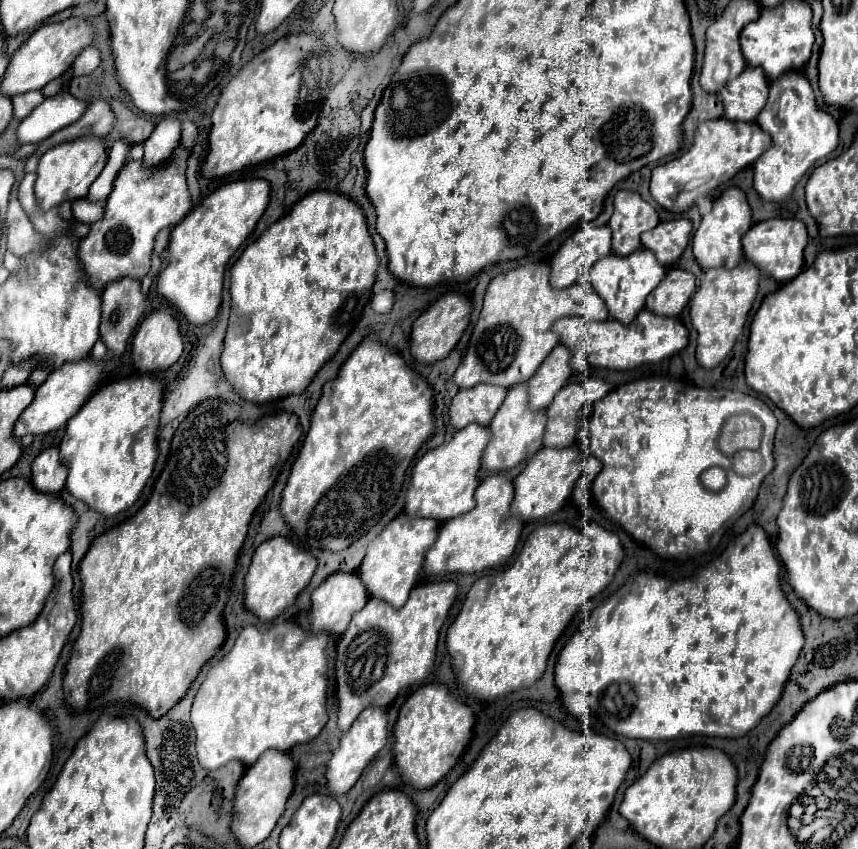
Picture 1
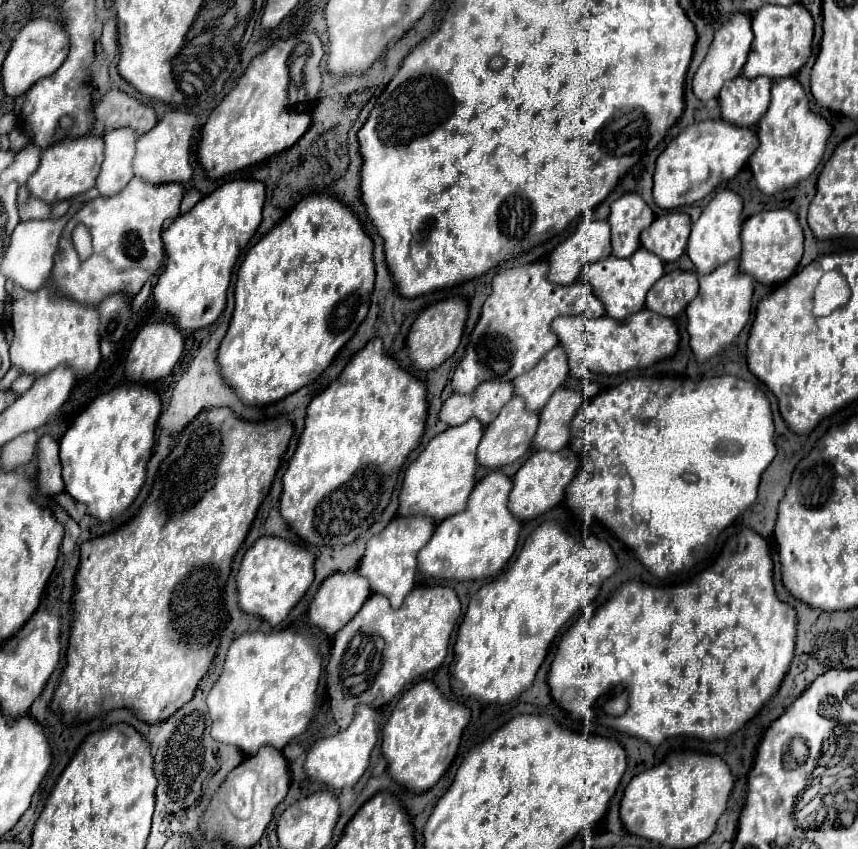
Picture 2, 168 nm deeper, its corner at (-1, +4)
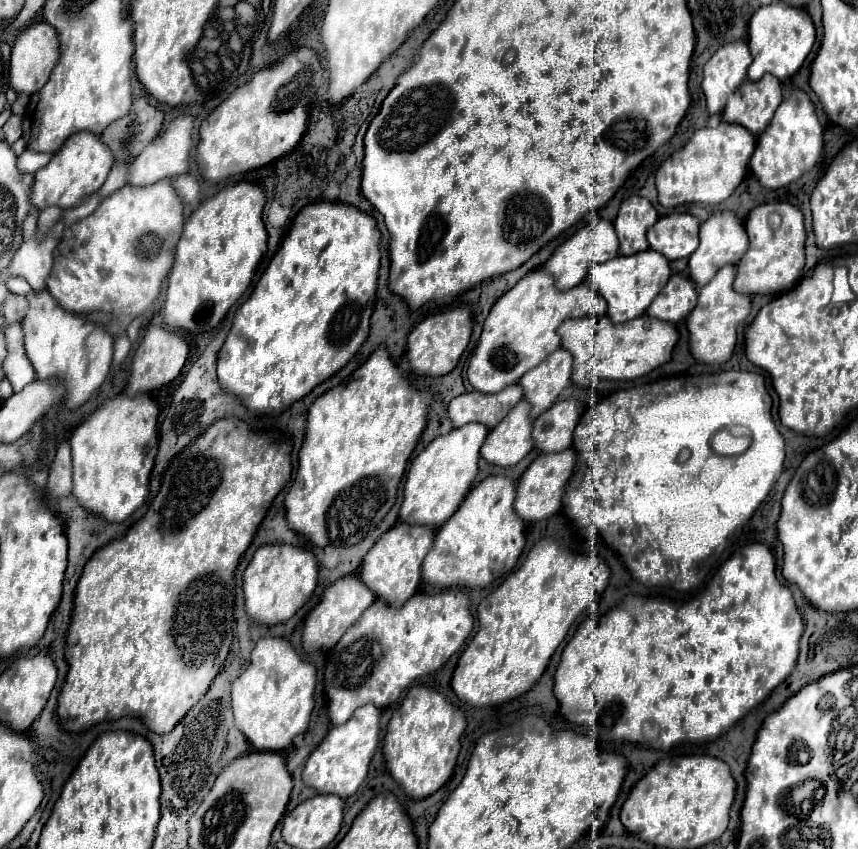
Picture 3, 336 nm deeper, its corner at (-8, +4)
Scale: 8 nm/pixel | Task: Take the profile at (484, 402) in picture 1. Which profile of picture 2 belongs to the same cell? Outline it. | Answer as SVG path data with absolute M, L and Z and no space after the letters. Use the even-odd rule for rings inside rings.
M483 382L475 394L453 394L441 408L439 420L449 426L459 426L469 418L479 418L483 426L493 422L501 408L513 398L511 382Z

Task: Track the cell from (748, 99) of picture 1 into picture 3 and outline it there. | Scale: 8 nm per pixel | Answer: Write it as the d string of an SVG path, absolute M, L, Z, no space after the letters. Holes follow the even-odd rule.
M766 76L758 82L746 80L734 94L730 94L730 102L722 114L724 122L736 122L746 126L754 136L762 134L770 124L776 108L782 102L780 80L774 76Z

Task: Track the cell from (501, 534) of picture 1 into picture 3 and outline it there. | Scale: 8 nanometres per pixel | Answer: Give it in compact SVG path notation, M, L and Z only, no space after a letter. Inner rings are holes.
M488 476L468 492L462 506L438 530L434 546L422 564L422 580L436 586L484 588L508 574L524 550L524 522L514 512L516 482L506 476Z

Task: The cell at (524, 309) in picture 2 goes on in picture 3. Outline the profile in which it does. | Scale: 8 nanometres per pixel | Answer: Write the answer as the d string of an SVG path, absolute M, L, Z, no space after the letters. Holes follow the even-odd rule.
M544 268L528 272L492 306L474 356L468 364L470 384L482 394L494 394L510 384L516 384L522 374L560 348L558 326L564 320L594 314L606 314L606 300L594 292L590 284L582 282L570 290L558 290L554 286L554 278Z

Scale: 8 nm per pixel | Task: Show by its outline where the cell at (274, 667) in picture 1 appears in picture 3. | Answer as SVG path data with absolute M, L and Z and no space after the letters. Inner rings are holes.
M262 636L250 654L246 670L232 682L230 688L234 726L256 750L286 750L310 724L310 714L314 710L314 686L314 664L302 660L286 638Z

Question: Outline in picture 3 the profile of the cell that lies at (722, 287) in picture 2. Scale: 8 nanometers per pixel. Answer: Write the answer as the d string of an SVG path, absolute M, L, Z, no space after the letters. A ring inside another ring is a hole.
M724 266L716 272L716 276L698 290L698 306L690 312L686 326L690 332L690 352L700 362L726 362L730 360L734 346L736 346L736 334L738 326L746 322L752 298L748 294L738 294L732 284L736 278L736 266Z

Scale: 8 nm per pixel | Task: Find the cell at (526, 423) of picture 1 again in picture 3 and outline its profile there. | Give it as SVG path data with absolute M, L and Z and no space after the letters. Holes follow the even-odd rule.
M520 400L510 414L490 430L484 446L480 448L480 456L494 466L518 464L534 446L532 422L530 404Z

